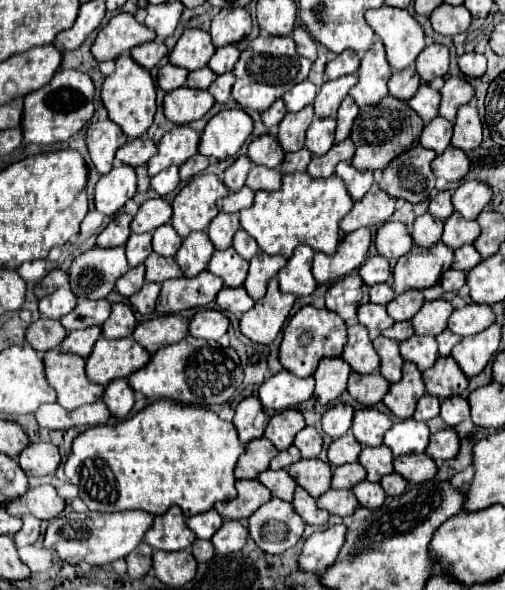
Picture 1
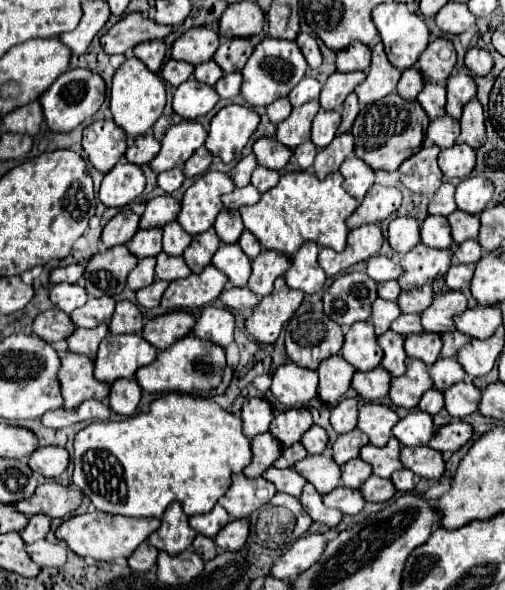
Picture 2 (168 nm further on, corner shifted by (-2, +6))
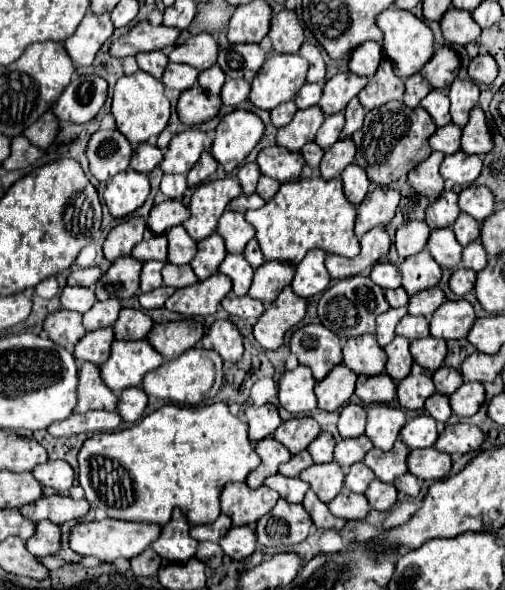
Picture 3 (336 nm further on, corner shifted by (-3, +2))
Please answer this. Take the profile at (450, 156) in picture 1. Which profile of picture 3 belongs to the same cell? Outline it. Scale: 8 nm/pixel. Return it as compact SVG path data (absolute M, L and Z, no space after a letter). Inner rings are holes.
M457 151L453 155L445 155L441 163L441 175L461 185L473 183L481 173L481 159L477 155L467 155Z

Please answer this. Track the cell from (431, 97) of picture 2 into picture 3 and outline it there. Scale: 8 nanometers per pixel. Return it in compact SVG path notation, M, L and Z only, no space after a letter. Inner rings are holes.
M431 91L431 93L421 101L421 107L433 117L433 121L437 123L437 127L443 127L443 125L451 123L449 97L445 95L445 91Z

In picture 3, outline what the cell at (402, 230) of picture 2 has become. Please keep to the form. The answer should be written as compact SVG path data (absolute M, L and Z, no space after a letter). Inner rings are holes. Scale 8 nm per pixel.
M409 221L399 225L395 233L395 247L399 257L409 257L413 253L419 253L429 237L429 227L425 221Z

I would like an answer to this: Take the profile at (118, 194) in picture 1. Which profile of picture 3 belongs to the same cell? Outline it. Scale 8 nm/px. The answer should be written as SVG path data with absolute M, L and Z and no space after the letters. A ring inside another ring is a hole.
M129 167L107 183L103 199L113 217L127 217L145 203L147 195L149 195L147 175L133 171Z

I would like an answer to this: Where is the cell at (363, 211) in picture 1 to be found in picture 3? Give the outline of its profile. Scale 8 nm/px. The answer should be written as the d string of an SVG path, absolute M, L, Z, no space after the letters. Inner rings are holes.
M375 187L367 193L365 201L357 207L355 235L361 237L373 227L383 227L395 217L395 209L401 201L401 193L389 187Z

